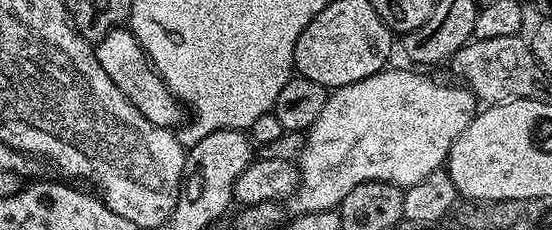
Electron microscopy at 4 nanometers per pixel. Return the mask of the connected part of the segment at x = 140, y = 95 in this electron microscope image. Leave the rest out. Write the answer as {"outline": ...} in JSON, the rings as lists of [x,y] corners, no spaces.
{"outline":[[[118,28],[111,31],[101,42],[96,43],[95,49],[103,72],[111,76],[115,88],[119,88],[119,92],[123,92],[123,96],[127,96],[127,100],[131,100],[131,104],[135,104],[135,108],[139,108],[139,112],[143,112],[143,116],[147,116],[153,126],[177,128],[182,125],[183,104],[165,87],[165,81],[158,76],[153,63],[145,57],[145,49],[138,44],[132,30]]]}

